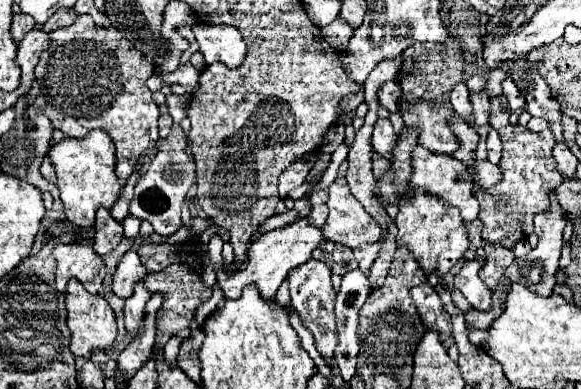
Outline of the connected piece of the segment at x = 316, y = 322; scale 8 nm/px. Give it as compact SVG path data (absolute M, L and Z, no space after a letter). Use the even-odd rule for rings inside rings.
M311 258L309 262L305 262L301 266L295 266L289 272L287 280L289 280L289 288L291 288L291 306L301 316L303 324L311 330L319 354L325 360L333 358L333 350L337 346L337 330L335 330L335 312L333 312L335 292L331 288L331 270L329 270L329 266Z

